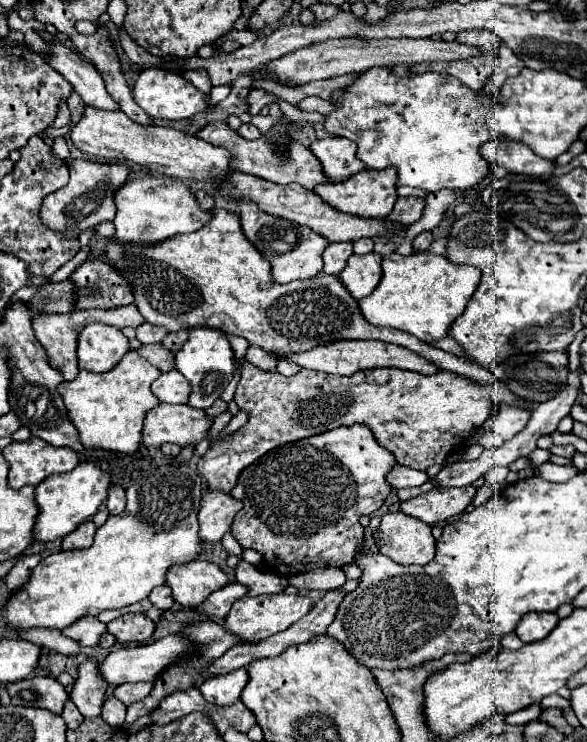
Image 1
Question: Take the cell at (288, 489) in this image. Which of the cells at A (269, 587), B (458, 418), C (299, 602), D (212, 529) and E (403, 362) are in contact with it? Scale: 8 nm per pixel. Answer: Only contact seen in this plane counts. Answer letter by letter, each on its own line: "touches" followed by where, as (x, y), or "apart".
A: touches (274, 572)
B: touches (321, 433)
C: apart
D: touches (238, 510)
E: apart

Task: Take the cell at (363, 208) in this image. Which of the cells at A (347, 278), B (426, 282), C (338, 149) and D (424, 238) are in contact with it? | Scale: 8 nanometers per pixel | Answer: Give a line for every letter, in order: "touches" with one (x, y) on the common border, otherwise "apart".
A: apart
B: apart
C: touches (346, 178)
D: apart

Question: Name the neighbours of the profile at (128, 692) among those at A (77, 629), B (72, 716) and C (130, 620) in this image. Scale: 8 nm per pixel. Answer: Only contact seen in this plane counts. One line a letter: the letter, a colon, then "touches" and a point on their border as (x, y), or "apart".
A: apart
B: apart
C: apart

